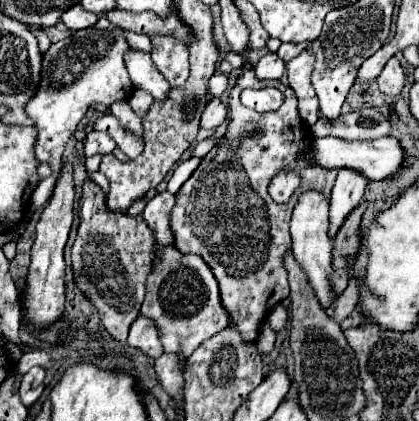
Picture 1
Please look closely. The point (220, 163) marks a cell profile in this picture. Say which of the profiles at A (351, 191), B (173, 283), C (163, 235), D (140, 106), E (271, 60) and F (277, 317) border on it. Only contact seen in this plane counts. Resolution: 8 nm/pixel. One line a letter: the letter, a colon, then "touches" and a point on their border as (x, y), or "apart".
A: touches (333, 184)
B: touches (213, 277)
C: touches (170, 220)
D: apart
E: touches (264, 79)
F: touches (272, 309)

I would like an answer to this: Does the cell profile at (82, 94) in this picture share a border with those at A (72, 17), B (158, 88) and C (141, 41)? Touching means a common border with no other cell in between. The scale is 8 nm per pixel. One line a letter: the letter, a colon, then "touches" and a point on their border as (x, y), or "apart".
A: touches (86, 27)
B: touches (126, 69)
C: touches (126, 38)

